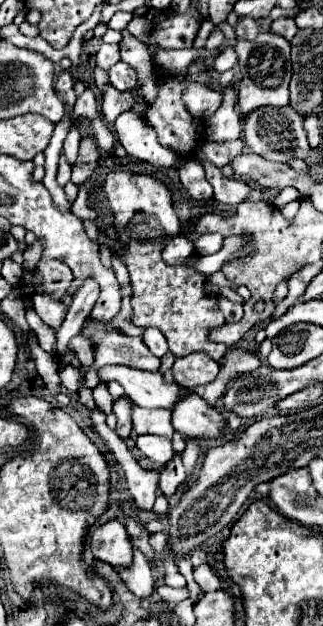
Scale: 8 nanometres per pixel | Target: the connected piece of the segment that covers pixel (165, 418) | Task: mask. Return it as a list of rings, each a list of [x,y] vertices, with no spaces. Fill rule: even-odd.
[[[131,403],[131,421],[133,421],[133,431],[139,435],[143,433],[153,433],[161,437],[173,437],[173,427],[171,427],[171,411],[169,409],[141,409],[139,405]]]

